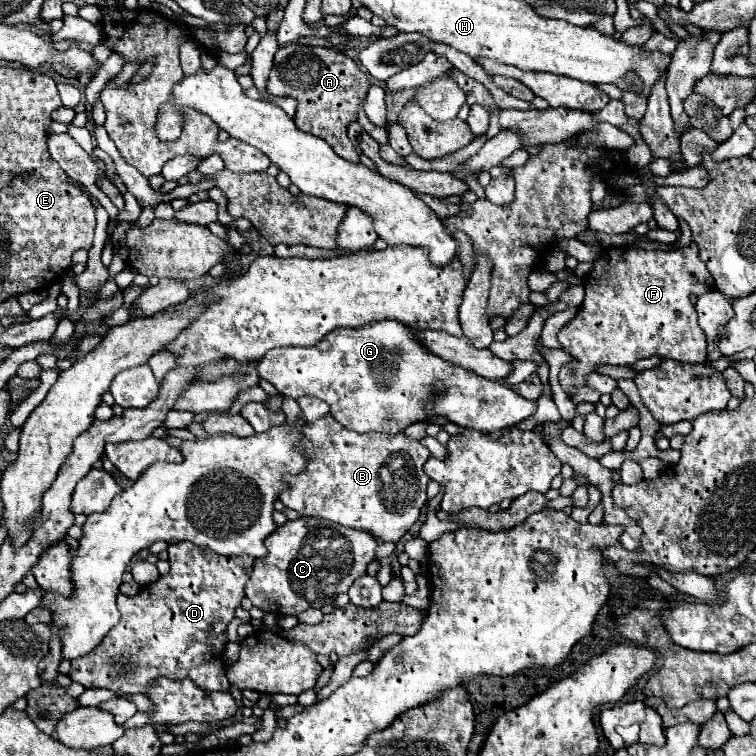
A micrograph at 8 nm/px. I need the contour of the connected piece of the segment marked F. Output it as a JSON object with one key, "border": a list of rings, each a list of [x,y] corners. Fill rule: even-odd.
{"border":[[[691,244],[691,246],[687,246],[687,248],[677,248],[677,250],[635,250],[635,248],[631,248],[631,246],[619,246],[619,248],[607,248],[607,250],[603,250],[603,252],[599,254],[599,258],[595,260],[595,268],[587,274],[589,278],[585,278],[585,300],[583,300],[583,304],[579,306],[577,316],[575,316],[571,322],[567,322],[567,324],[561,328],[561,332],[559,332],[561,348],[563,348],[565,352],[569,352],[571,356],[577,358],[575,364],[571,362],[571,364],[563,366],[563,370],[559,372],[559,380],[561,380],[561,386],[563,386],[565,392],[569,392],[571,386],[583,386],[583,384],[585,384],[585,382],[583,382],[585,370],[593,370],[597,364],[623,364],[623,366],[625,366],[625,364],[635,364],[635,362],[641,360],[641,358],[651,358],[651,356],[655,356],[655,354],[657,354],[659,358],[673,358],[673,360],[679,360],[679,362],[693,362],[693,364],[707,360],[705,334],[703,334],[703,330],[701,330],[699,324],[697,324],[697,312],[695,312],[695,306],[693,306],[693,300],[691,300],[691,298],[693,298],[693,296],[697,298],[699,294],[713,290],[715,284],[713,284],[713,278],[711,278],[709,270],[707,270],[707,268],[703,266],[703,262],[699,260],[697,252],[699,252],[699,248],[697,248],[695,244]],[[571,370],[575,370],[577,374],[575,374],[575,376],[569,376]]]}

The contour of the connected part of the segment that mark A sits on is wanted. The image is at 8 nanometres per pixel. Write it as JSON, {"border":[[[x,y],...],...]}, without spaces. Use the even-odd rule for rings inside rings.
{"border":[[[299,42],[289,44],[289,56],[281,56],[281,66],[275,64],[267,80],[269,94],[297,98],[299,106],[293,116],[297,128],[323,138],[341,158],[351,164],[359,164],[359,154],[347,138],[347,126],[357,120],[359,106],[367,96],[369,86],[367,74],[343,52],[323,46],[303,46]]]}

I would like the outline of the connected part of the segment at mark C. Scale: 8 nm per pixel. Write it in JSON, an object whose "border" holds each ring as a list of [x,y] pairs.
{"border":[[[299,518],[279,526],[275,534],[267,536],[265,546],[269,554],[255,560],[245,594],[263,612],[299,616],[307,608],[323,608],[347,592],[353,580],[365,574],[367,564],[375,560],[379,544],[363,530],[345,528],[321,518]]]}

